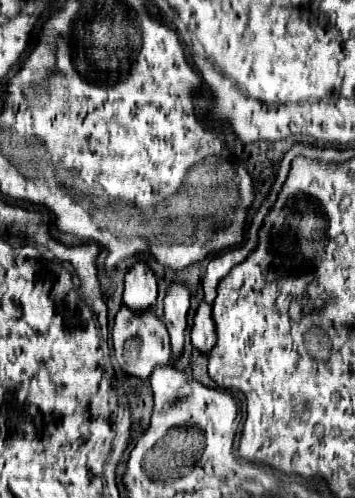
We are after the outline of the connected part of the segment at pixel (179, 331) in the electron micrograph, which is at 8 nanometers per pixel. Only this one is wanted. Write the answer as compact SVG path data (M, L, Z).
M172 281L168 293L164 297L164 323L170 333L172 353L180 355L184 347L184 333L186 333L186 313L190 301L190 289L184 281Z

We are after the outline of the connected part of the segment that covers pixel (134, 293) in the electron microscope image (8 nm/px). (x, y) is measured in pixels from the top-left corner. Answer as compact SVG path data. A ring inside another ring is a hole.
M144 259L136 261L126 271L126 277L124 277L124 303L134 311L150 309L154 307L156 293L158 293L158 287L156 287L154 271Z

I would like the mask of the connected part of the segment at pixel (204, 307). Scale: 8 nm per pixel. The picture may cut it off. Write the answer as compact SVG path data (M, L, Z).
M200 301L194 323L190 329L192 345L204 353L208 353L214 347L214 321L212 321L212 307L206 301Z

